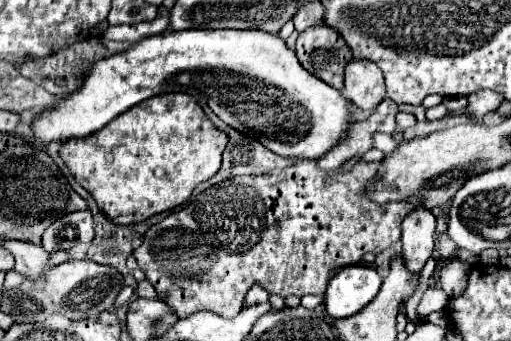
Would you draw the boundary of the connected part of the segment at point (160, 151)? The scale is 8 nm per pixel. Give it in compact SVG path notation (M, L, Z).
M168 93L134 105L132 109L110 121L108 127L100 129L88 139L70 139L62 143L60 157L68 165L76 183L82 185L96 199L100 211L112 223L128 225L146 221L156 213L170 211L186 203L198 183L208 181L212 175L218 173L226 145L228 135L204 115L194 97L186 93Z

